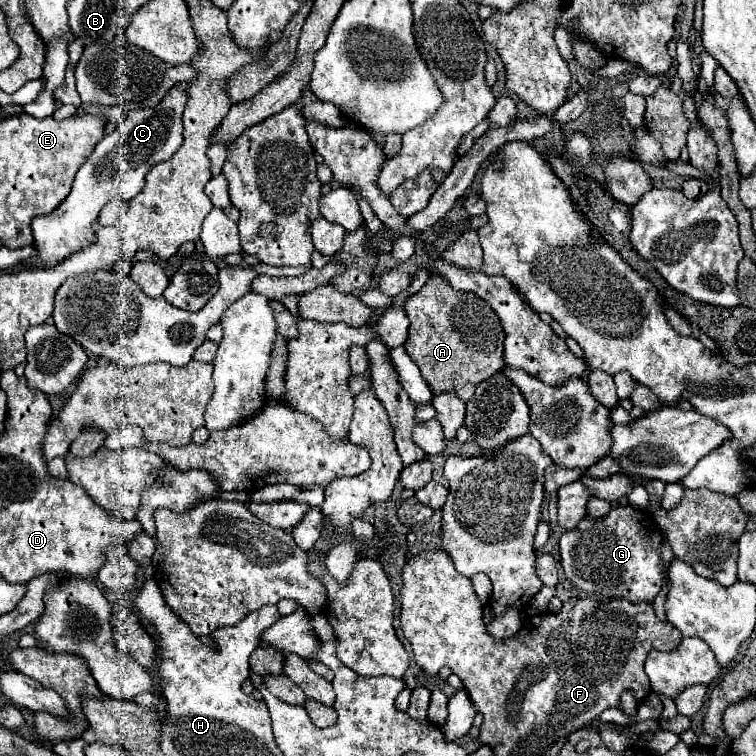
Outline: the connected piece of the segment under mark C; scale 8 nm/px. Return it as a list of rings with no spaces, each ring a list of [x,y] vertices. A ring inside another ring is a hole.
[[[174,86],[156,108],[146,108],[142,112],[128,112],[128,118],[112,132],[106,134],[94,148],[92,156],[76,172],[72,192],[66,200],[46,216],[36,216],[32,220],[34,246],[38,248],[38,260],[30,262],[34,266],[56,266],[70,254],[82,250],[94,242],[92,224],[96,222],[102,206],[112,198],[132,200],[142,192],[146,184],[146,174],[150,168],[162,160],[168,160],[182,146],[182,112],[186,108],[186,92]]]

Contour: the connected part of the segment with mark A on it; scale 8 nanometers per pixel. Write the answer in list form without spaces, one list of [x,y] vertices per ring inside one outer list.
[[[434,274],[422,286],[420,292],[406,298],[404,312],[410,320],[408,340],[406,340],[404,348],[410,354],[410,358],[418,364],[424,380],[428,382],[428,386],[434,394],[454,392],[462,402],[468,402],[468,398],[474,394],[476,386],[482,380],[494,376],[498,370],[504,368],[504,330],[500,326],[498,316],[478,296],[454,290],[450,286],[450,282],[446,278],[442,278],[440,274]]]

